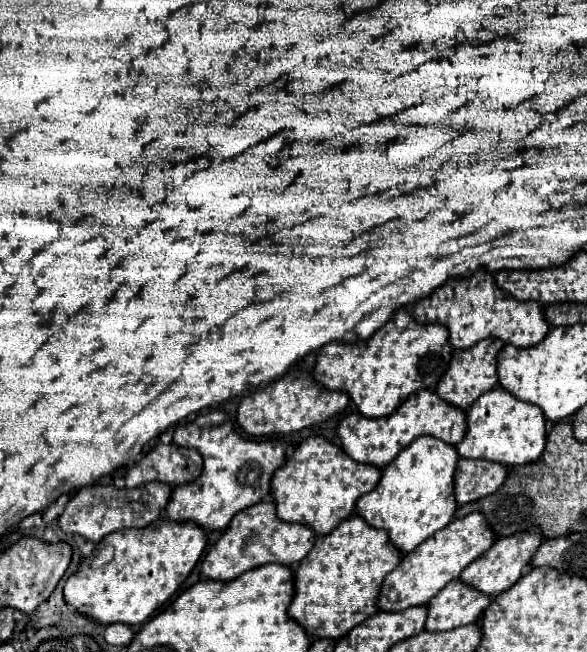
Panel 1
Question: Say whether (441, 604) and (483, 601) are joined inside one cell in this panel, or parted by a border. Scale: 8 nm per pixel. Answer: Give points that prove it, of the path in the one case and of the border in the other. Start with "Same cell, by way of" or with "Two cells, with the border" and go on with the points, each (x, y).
Same cell, by way of (468, 613)

